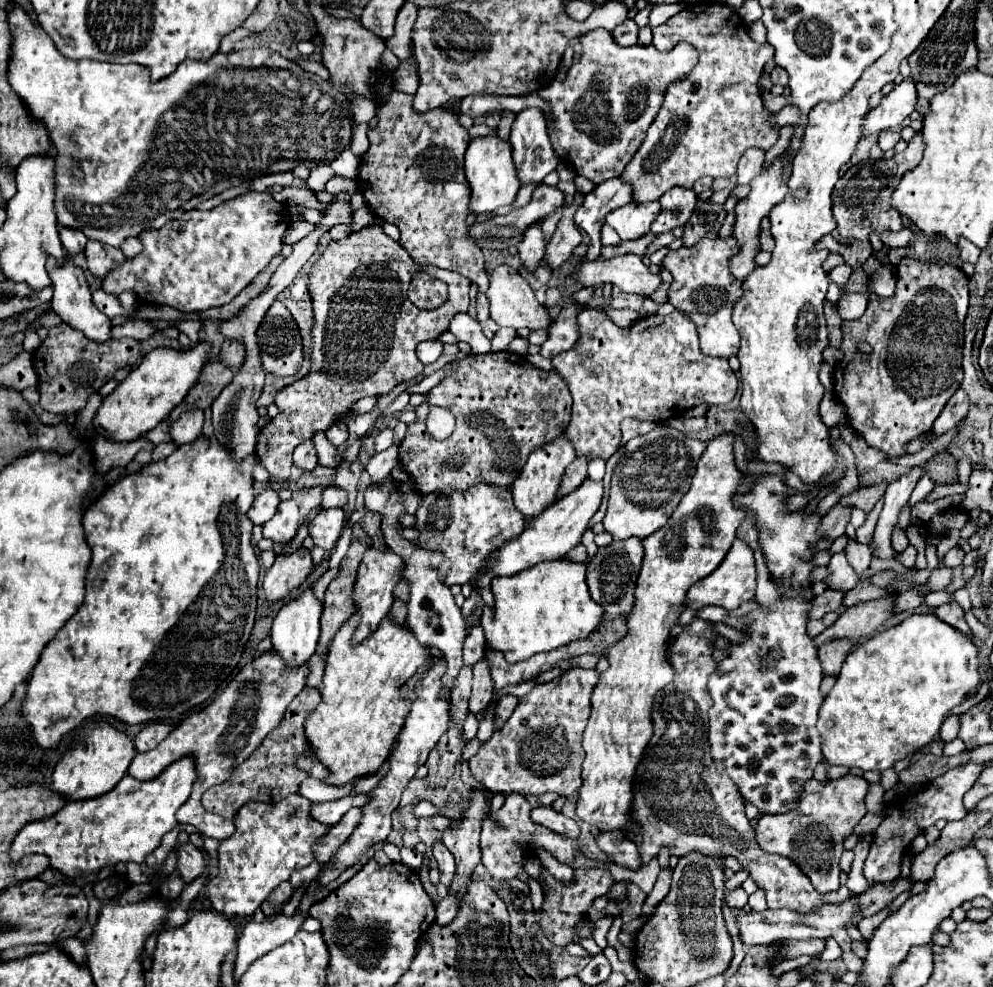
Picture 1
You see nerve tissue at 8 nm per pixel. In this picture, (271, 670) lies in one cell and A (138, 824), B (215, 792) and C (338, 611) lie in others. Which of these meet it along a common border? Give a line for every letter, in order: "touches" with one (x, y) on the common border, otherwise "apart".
A: touches (164, 769)
B: touches (242, 762)
C: apart

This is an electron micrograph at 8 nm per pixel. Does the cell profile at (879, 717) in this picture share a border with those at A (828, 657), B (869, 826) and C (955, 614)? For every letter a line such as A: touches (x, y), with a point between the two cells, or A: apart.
A: touches (844, 661)
B: apart
C: touches (952, 626)

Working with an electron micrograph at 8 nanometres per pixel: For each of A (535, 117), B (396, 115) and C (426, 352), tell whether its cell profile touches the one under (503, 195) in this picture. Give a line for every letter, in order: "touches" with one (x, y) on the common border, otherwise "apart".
A: touches (514, 162)
B: touches (466, 177)
C: apart

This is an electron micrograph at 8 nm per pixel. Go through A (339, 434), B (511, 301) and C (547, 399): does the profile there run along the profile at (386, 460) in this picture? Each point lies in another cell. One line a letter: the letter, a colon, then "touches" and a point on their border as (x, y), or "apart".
A: apart
B: apart
C: touches (399, 453)

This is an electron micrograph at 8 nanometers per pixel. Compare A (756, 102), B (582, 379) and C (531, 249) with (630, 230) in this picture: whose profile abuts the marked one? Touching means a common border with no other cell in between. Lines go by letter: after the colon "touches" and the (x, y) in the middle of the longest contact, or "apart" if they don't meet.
A: touches (645, 202)
B: apart
C: apart

